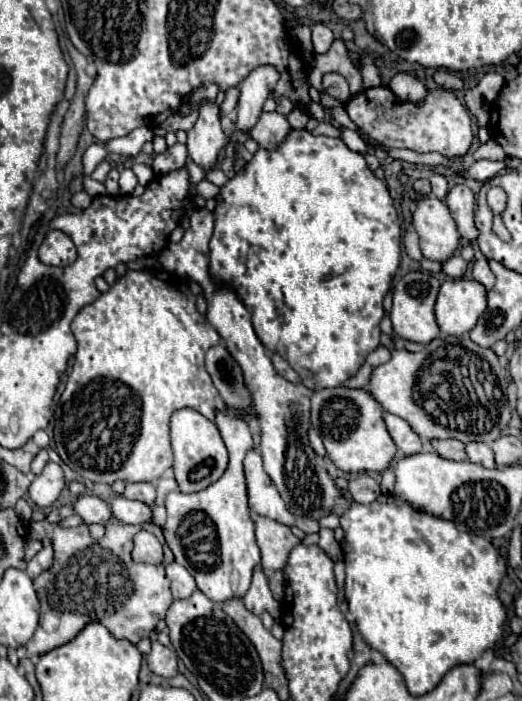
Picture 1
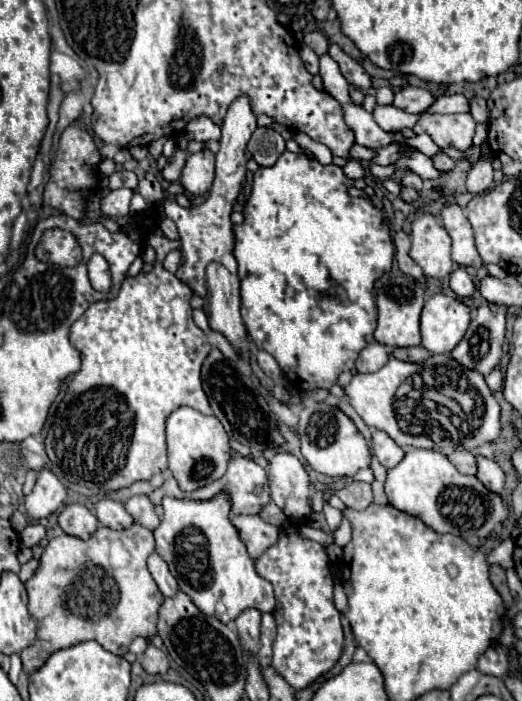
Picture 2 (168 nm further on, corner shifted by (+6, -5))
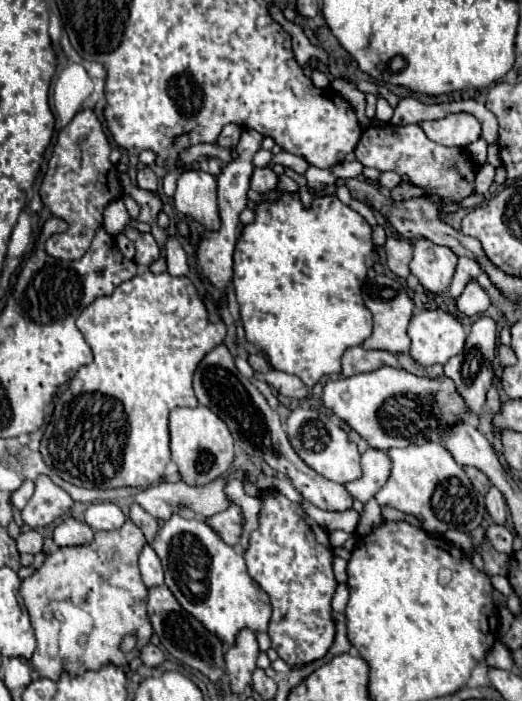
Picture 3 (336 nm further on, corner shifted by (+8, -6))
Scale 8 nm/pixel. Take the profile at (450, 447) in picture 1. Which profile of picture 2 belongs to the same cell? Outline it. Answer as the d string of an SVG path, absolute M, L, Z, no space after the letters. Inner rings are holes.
M454 450L448 454L448 460L462 472L462 474L476 474L476 460L474 454L468 450Z

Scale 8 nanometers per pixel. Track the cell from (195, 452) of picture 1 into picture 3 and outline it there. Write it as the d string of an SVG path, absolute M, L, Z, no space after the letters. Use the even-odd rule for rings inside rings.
M198 405L194 409L176 407L170 413L170 449L172 461L178 465L182 479L192 487L202 487L224 475L234 461L234 439L228 425L212 413L208 407Z

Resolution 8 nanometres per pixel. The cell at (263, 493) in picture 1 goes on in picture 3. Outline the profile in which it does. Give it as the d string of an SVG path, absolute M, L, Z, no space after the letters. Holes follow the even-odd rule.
M216 479L204 487L190 487L184 481L180 483L158 483L144 491L138 491L132 501L138 503L146 513L156 519L170 519L172 513L180 511L180 507L188 507L198 515L210 517L228 507L228 499L224 495L224 479Z

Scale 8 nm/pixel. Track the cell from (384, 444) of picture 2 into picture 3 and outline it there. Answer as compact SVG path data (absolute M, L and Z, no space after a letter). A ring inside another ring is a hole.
M366 449L362 453L362 477L346 485L350 495L360 503L372 499L384 485L390 475L390 457L384 451Z

